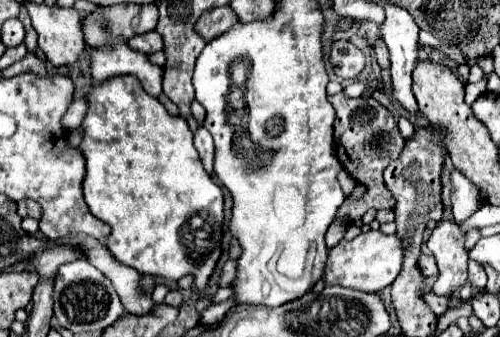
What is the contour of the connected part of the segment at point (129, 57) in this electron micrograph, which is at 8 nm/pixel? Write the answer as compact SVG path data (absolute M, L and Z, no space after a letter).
M126 41L124 45L116 45L116 49L100 49L96 53L92 53L92 49L86 51L92 55L94 85L100 85L118 75L134 75L148 95L158 97L162 93L162 67L152 65L148 55L130 51Z

